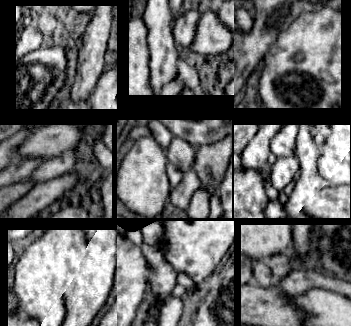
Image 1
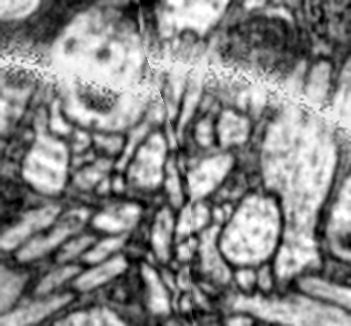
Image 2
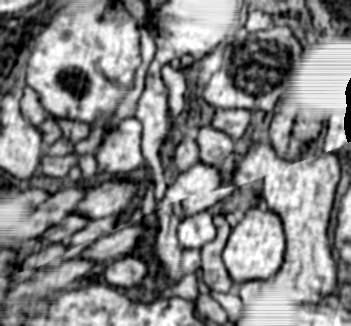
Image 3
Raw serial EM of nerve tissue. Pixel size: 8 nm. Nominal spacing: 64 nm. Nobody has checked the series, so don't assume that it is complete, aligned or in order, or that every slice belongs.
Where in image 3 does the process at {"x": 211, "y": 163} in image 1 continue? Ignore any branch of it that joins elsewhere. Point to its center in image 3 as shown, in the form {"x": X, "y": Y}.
{"x": 74, "y": 130}

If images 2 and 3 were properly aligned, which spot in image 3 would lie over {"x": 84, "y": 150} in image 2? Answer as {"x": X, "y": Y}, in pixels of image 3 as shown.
{"x": 59, "y": 140}

